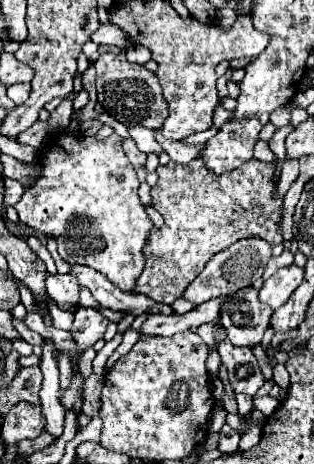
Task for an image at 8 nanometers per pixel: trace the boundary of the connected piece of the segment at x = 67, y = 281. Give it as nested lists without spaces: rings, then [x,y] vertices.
[[[45,273],[45,285],[49,297],[61,307],[67,309],[69,305],[79,303],[79,283],[73,275],[51,275]]]

